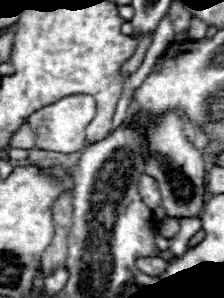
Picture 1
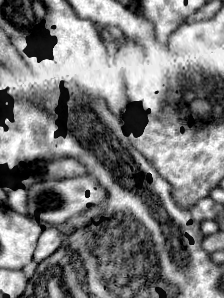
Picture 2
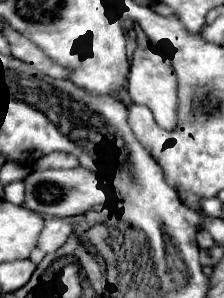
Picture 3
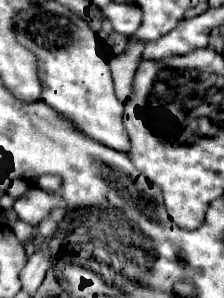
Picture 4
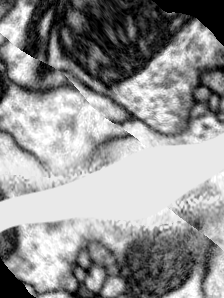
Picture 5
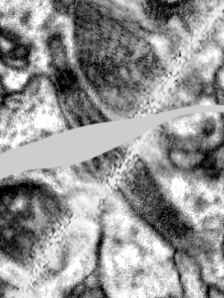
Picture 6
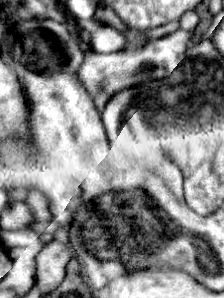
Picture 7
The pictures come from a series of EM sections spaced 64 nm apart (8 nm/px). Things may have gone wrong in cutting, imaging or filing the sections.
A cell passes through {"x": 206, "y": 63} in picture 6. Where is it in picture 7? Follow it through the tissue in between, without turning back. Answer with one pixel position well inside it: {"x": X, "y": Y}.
{"x": 56, "y": 254}

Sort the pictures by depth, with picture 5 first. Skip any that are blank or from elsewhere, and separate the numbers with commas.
5, 7, 4, 6, 2, 3, 1

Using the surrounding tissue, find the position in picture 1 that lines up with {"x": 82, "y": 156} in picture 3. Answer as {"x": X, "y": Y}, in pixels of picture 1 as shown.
{"x": 142, "y": 175}

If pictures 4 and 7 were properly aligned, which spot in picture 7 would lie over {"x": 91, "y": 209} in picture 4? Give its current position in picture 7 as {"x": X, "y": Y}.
{"x": 119, "y": 198}

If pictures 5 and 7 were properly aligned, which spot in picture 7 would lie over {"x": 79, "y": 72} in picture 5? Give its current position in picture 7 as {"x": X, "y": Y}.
{"x": 137, "y": 123}

